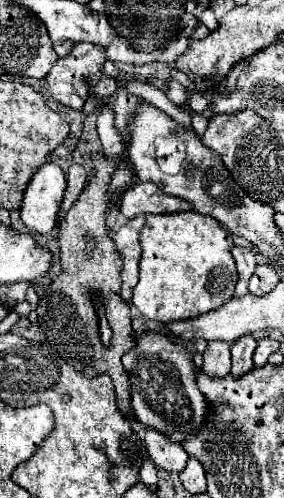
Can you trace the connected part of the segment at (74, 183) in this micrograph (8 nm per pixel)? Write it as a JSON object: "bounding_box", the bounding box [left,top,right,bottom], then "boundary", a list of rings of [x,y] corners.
{"bounding_box":[60,164,86,216],"boundary":[[[72,164],[68,174],[66,174],[66,180],[68,180],[68,188],[66,188],[66,194],[64,194],[60,216],[64,216],[70,210],[70,206],[76,202],[76,198],[84,190],[84,186],[86,186],[86,170],[80,164]]]}

